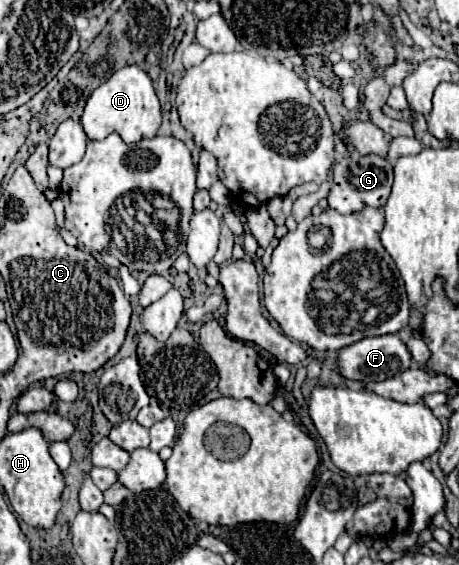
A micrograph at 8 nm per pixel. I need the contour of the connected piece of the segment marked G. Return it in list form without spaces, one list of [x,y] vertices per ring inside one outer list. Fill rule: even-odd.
[[[368,154],[360,158],[342,158],[332,168],[332,188],[328,194],[328,206],[340,214],[350,214],[362,210],[364,206],[384,206],[390,196],[392,186],[392,164],[378,154]]]

